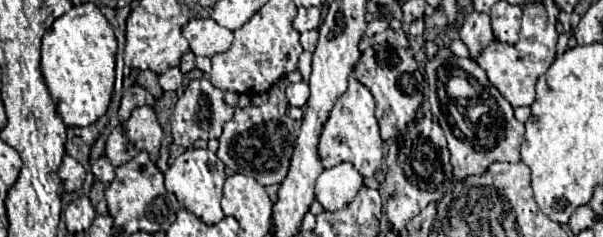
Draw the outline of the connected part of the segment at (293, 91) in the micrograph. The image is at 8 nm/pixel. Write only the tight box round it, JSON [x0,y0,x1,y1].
[287,82,309,106]

